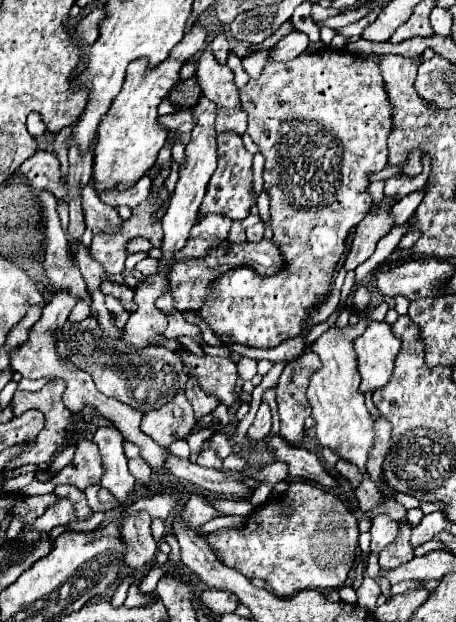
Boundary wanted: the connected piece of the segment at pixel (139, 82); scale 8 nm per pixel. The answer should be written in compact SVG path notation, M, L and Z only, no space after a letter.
M190 27L184 39L172 49L170 57L164 63L156 65L154 69L148 69L146 59L136 59L128 65L122 91L112 101L110 111L104 115L104 119L98 125L98 135L94 145L94 169L92 169L92 187L98 193L108 189L128 189L142 175L146 175L146 171L154 165L158 151L164 147L166 135L168 135L162 127L158 127L156 109L172 87L174 89L170 91L168 101L172 101L174 107L186 109L198 101L198 95L202 95L202 91L196 79L192 77L178 83L178 73L184 61L202 49L204 39L206 39L206 33L202 27Z

